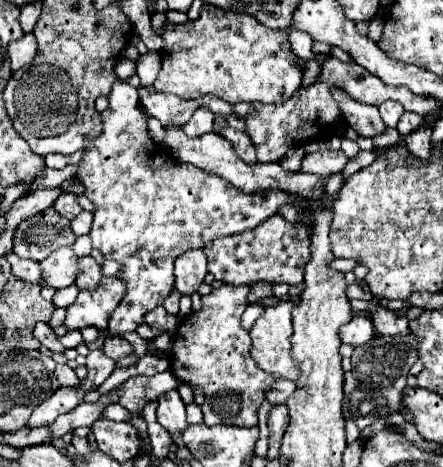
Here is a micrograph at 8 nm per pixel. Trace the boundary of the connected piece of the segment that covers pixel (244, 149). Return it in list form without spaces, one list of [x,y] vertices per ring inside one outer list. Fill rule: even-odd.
[[[227,126],[227,128],[221,130],[221,136],[223,136],[225,140],[229,140],[229,144],[235,148],[237,156],[239,156],[245,164],[257,164],[255,146],[253,146],[253,142],[251,142],[251,138],[249,138],[247,134],[237,132],[237,130],[233,130],[231,126]]]

